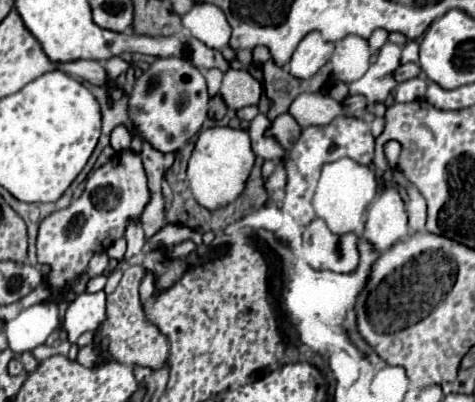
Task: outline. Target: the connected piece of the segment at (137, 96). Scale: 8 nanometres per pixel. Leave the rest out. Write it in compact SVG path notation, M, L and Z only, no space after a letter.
M157 58L147 72L135 82L129 96L129 116L143 140L151 142L163 154L177 152L193 138L207 118L209 94L203 74L185 58Z

